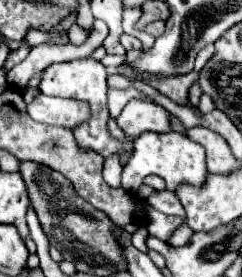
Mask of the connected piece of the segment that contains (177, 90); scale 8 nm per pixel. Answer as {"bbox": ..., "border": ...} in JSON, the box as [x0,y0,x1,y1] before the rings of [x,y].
{"bbox":[152,72,198,106],"border":[[[190,72],[186,76],[176,76],[176,78],[164,78],[160,82],[152,82],[152,86],[168,96],[172,102],[186,106],[188,104],[188,92],[192,88],[192,84],[198,82],[198,72]]]}

